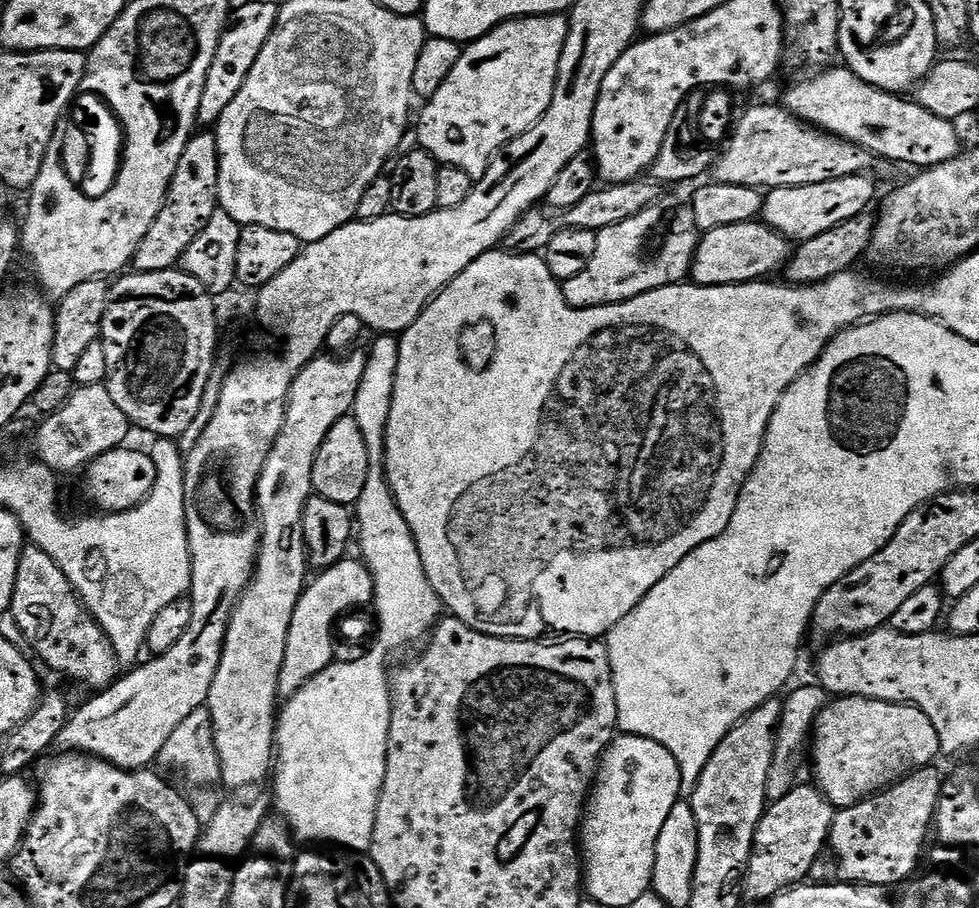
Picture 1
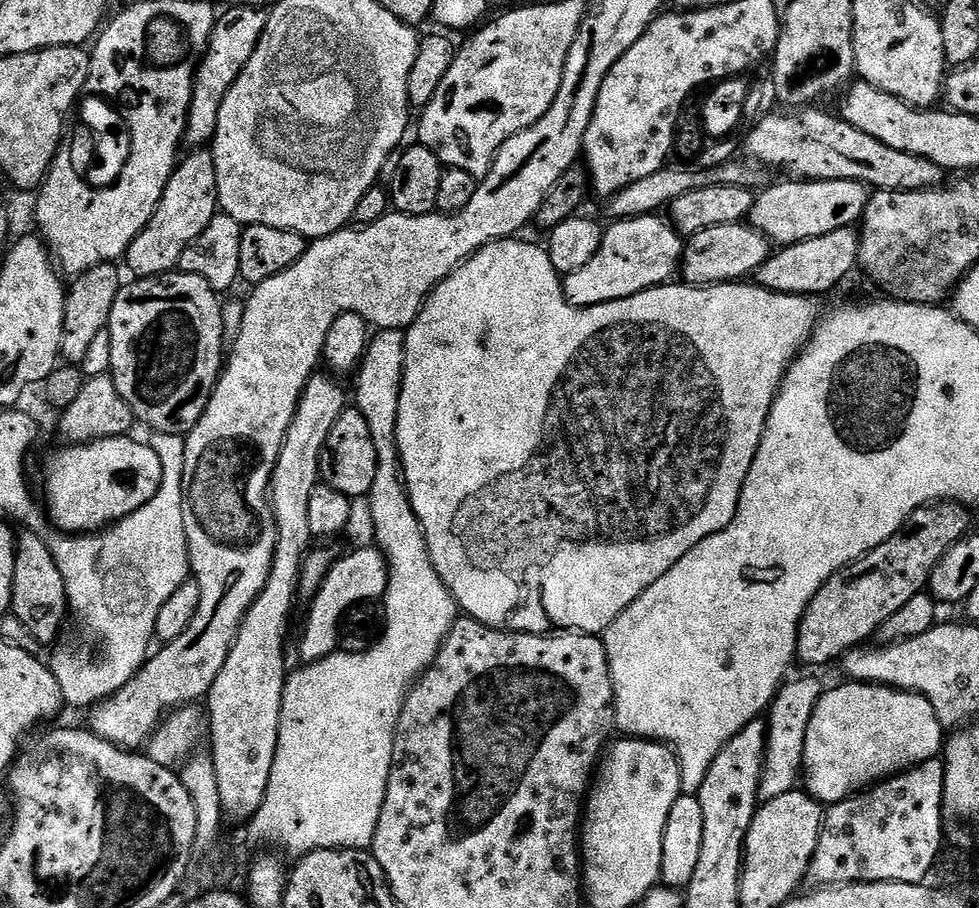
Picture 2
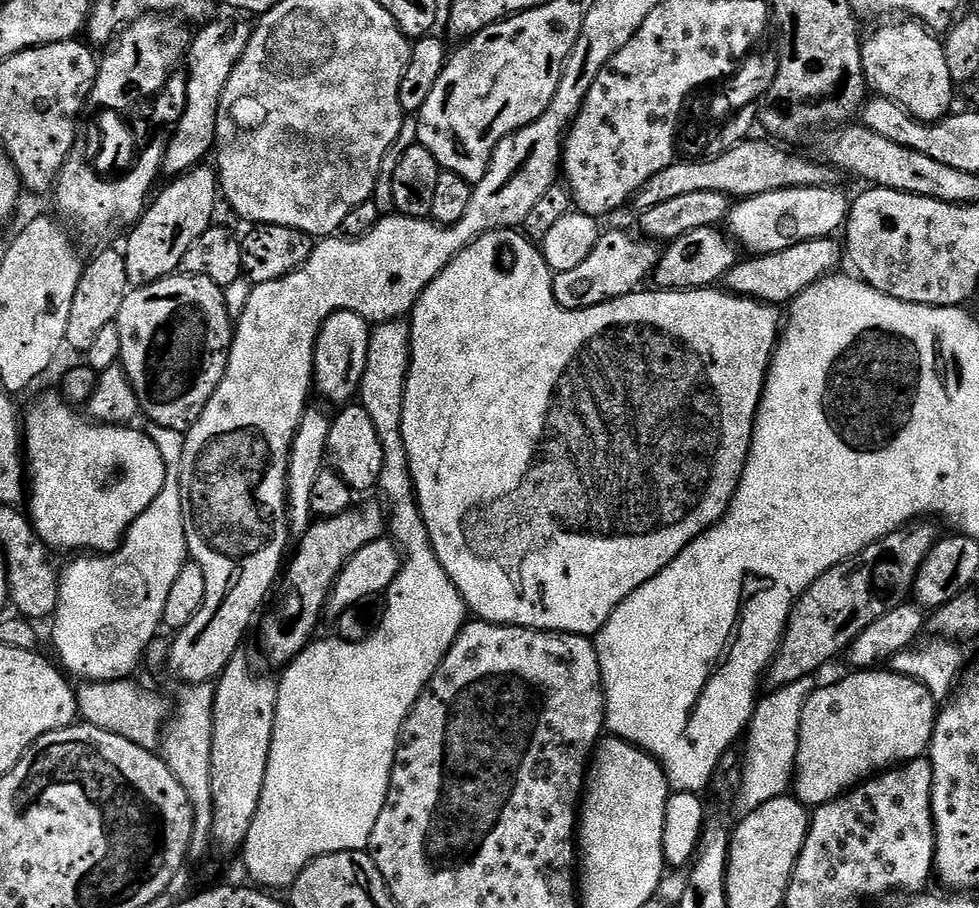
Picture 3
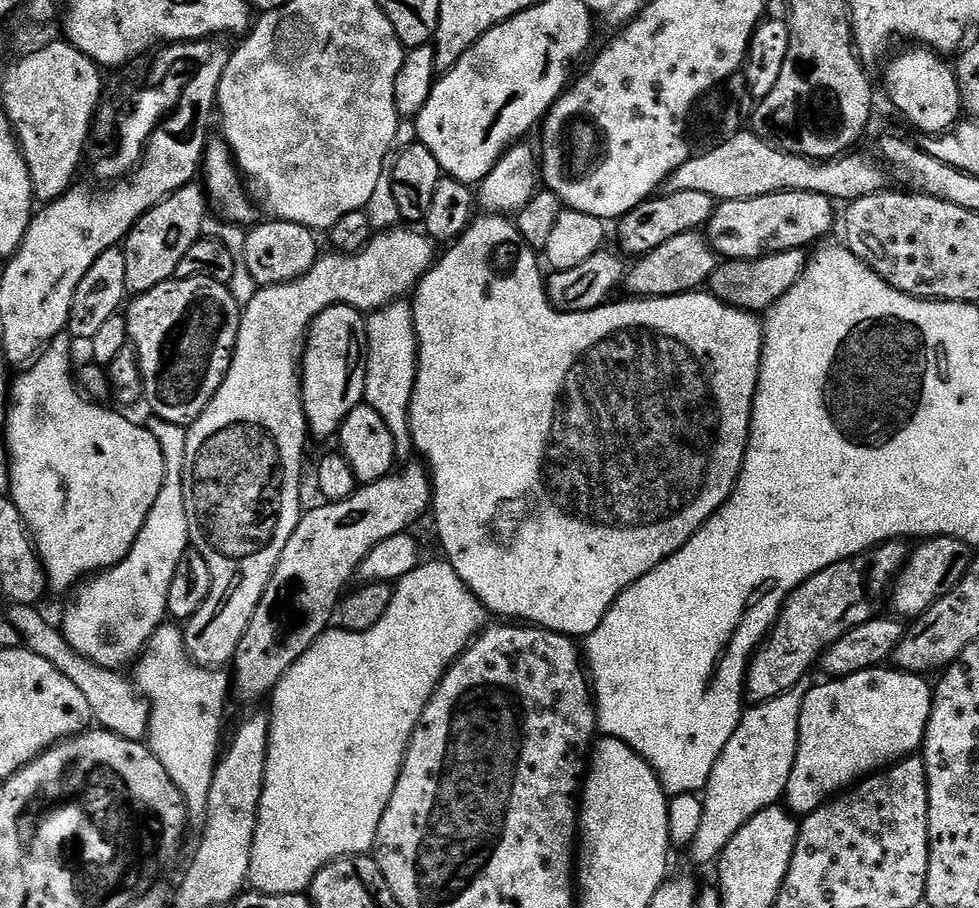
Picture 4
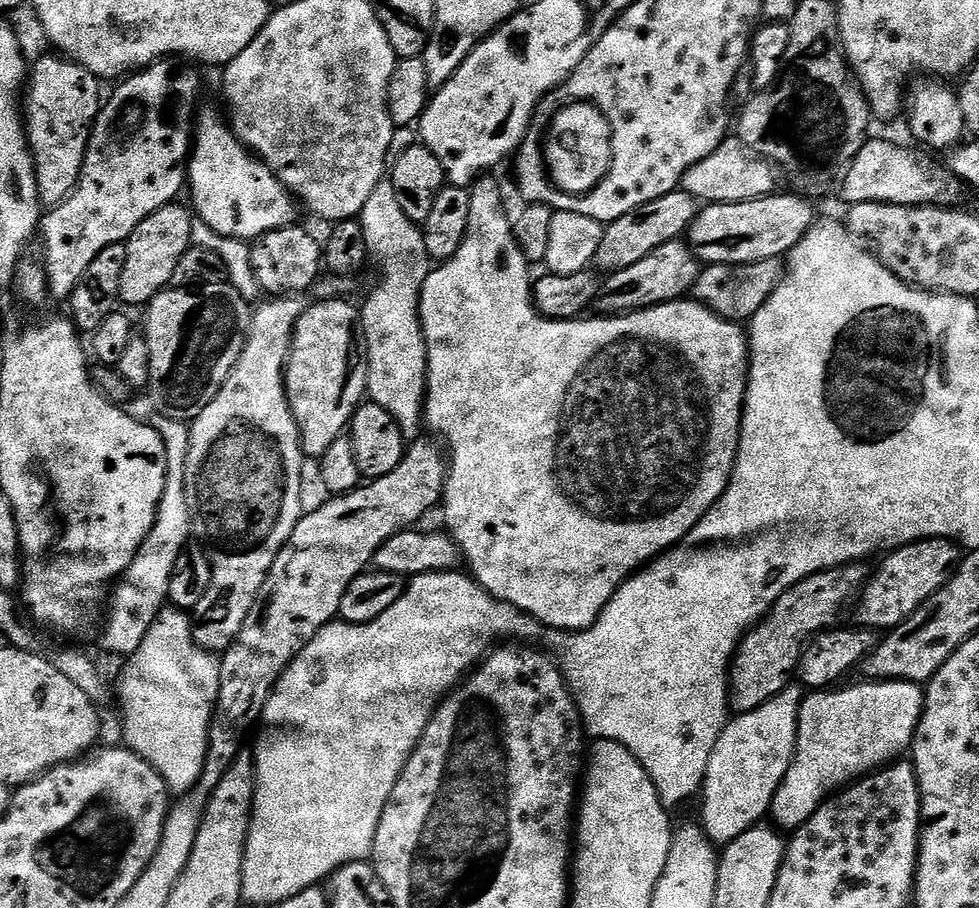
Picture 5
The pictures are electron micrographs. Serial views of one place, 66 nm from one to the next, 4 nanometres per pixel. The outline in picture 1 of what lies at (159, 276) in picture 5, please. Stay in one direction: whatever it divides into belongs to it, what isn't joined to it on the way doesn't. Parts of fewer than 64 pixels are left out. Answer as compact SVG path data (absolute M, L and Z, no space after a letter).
M197 131L188 139L186 150L182 150L178 170L174 170L166 202L158 218L154 218L154 226L150 226L146 238L138 242L138 250L131 263L135 271L165 272L179 265L182 254L186 254L186 246L190 246L190 242L194 242L194 238L202 234L202 226L206 226L206 222L210 222L210 218L214 218L218 210L219 165L215 131Z

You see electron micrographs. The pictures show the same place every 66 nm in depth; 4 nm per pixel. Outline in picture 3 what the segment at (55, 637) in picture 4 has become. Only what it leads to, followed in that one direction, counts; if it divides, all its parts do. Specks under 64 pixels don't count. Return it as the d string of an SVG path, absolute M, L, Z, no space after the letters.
M135 679L127 680L107 680L106 682L84 682L79 685L76 697L76 707L83 723L93 724L102 730L110 730L130 742L134 742L143 748L153 750L161 747L165 736L166 725L170 720L170 704L160 696L155 696L152 692L147 692L140 684L135 684Z

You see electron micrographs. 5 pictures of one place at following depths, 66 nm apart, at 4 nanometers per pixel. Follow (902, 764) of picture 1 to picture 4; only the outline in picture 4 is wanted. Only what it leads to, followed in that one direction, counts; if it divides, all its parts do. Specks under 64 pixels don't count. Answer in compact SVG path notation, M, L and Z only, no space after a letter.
M881 666L858 674L844 676L841 680L828 678L823 681L825 684L817 683L812 687L810 694L806 694L806 698L802 702L800 733L798 734L798 750L794 758L794 770L790 770L790 782L786 782L786 790L784 791L783 803L788 811L800 818L808 816L814 810L821 808L823 804L827 804L837 794L843 793L857 782L873 775L877 770L883 770L895 764L898 760L919 753L924 742L926 726L930 722L930 710L932 709L932 697L934 695L933 685L931 683L927 684L924 680L927 679L923 675L914 672L902 672L892 666Z

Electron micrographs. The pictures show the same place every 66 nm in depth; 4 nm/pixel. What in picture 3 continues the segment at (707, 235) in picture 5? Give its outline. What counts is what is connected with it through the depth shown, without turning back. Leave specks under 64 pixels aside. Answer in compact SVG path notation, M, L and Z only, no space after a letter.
M835 187L787 188L737 199L728 213L727 231L743 251L745 248L745 253L758 256L798 246L798 242L835 237L847 225L850 207L850 196L836 191L840 190Z

